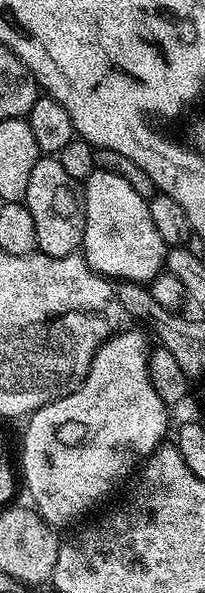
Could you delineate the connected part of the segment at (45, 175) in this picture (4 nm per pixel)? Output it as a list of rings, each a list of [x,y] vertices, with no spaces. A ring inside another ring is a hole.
[[[41,155],[34,170],[30,170],[30,182],[22,202],[34,218],[36,246],[43,255],[62,258],[81,251],[84,243],[84,194],[78,181],[62,170],[55,155]]]

